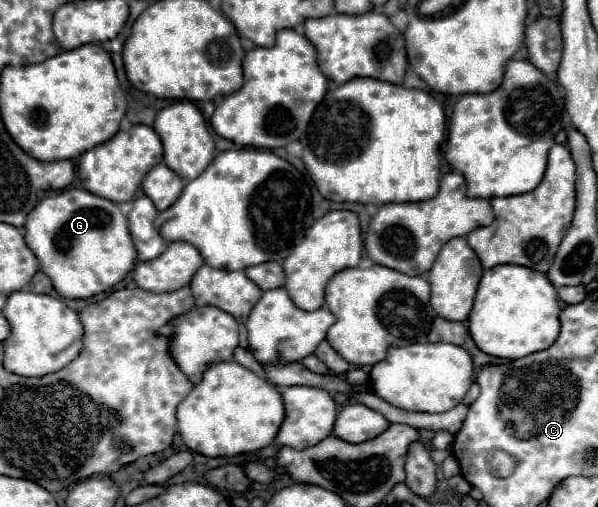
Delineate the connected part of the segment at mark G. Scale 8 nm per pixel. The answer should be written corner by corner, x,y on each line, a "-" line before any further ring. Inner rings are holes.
82,188
44,198
28,214
24,232
26,244
40,260
40,270
52,280
62,298
90,298
106,292
134,268
136,248
128,232
128,218
116,202

